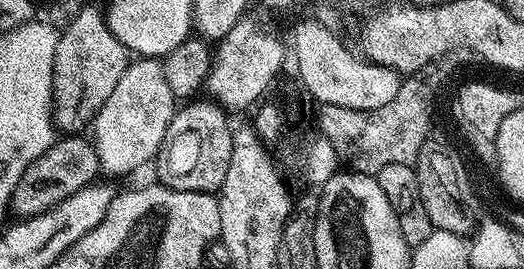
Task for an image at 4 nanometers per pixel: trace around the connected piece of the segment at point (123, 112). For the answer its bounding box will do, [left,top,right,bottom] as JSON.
[92,57,176,174]

